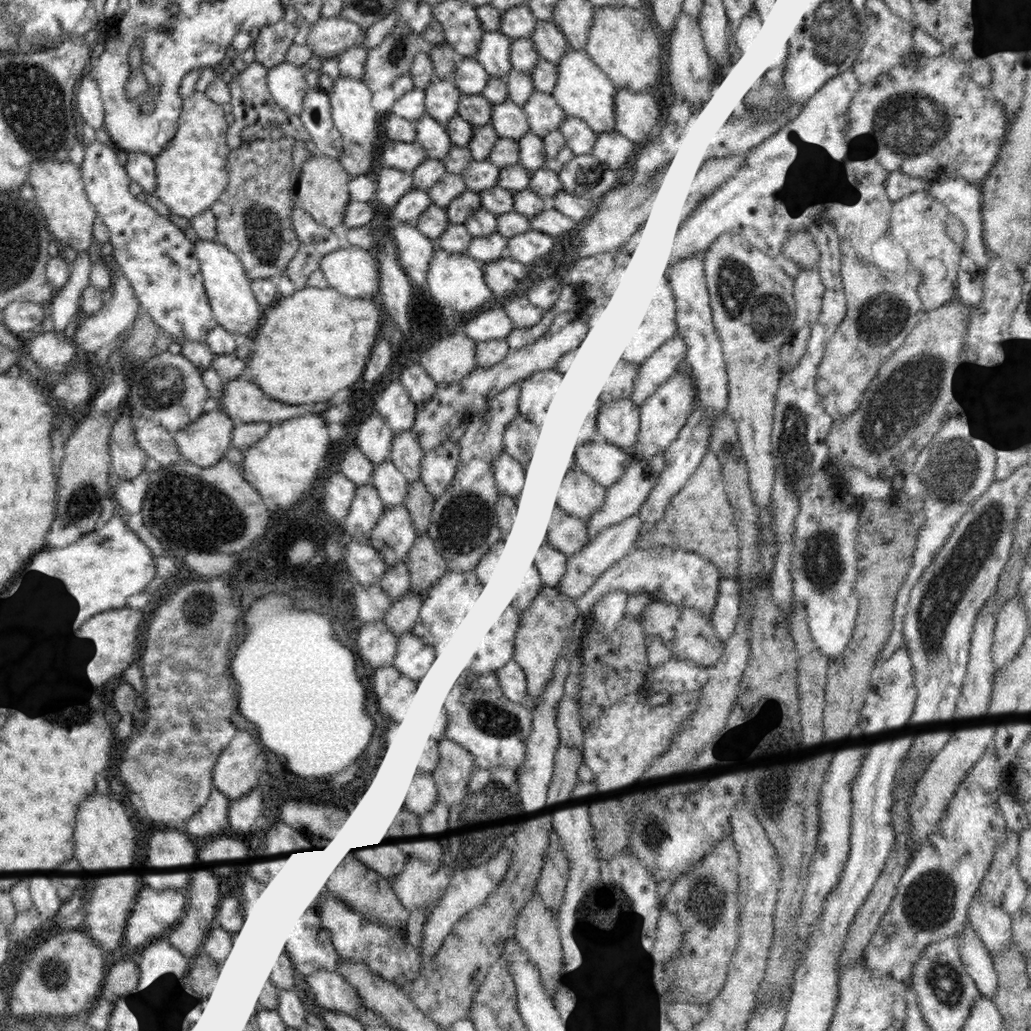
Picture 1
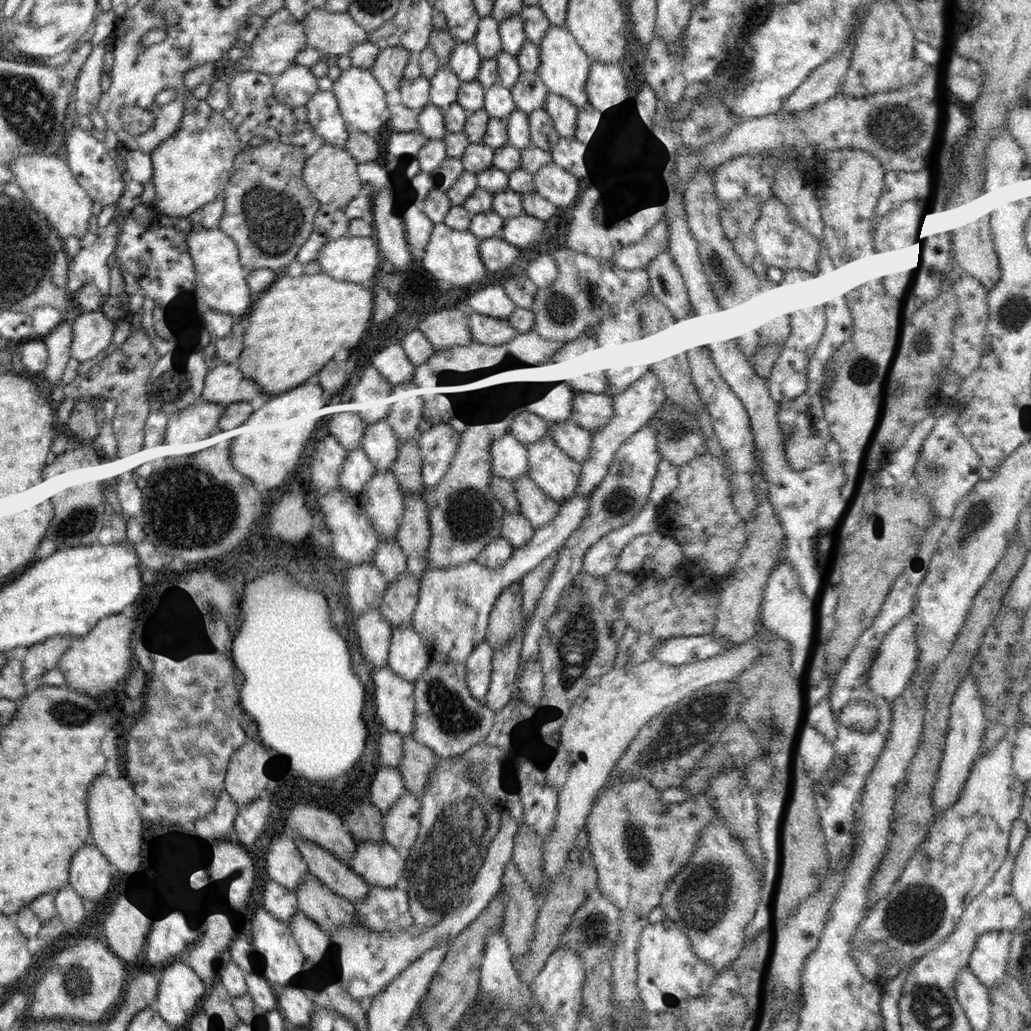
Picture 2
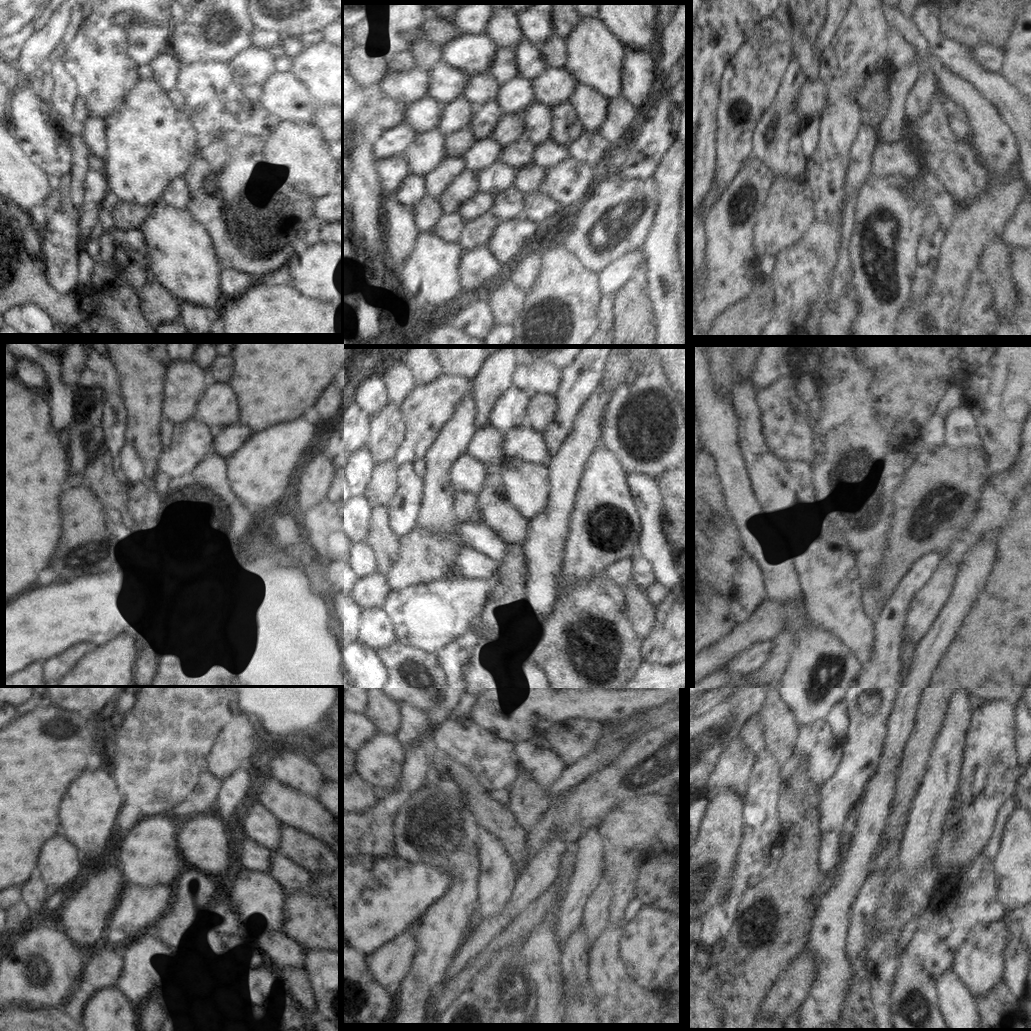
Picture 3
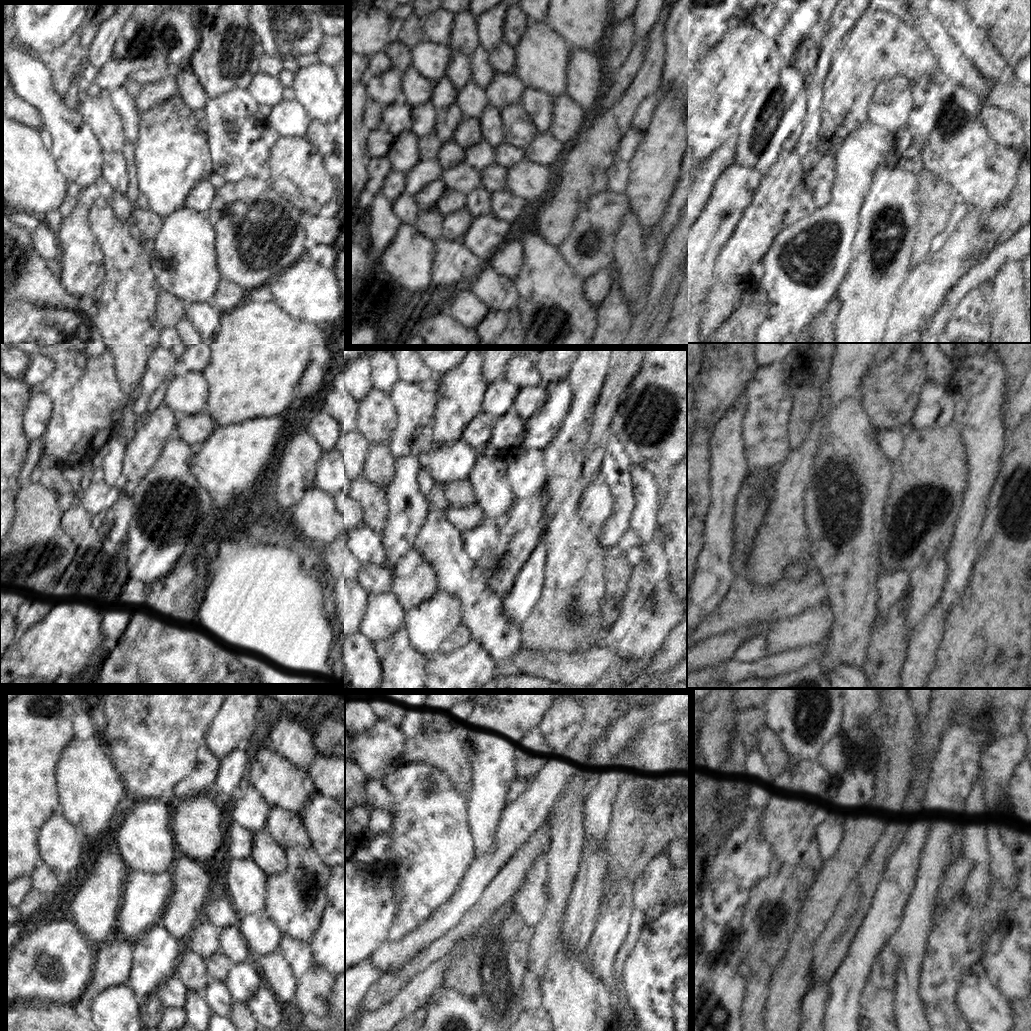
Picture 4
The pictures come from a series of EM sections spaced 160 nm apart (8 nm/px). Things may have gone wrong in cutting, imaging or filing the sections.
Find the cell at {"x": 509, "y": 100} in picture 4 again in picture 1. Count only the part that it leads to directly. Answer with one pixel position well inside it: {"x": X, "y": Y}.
{"x": 545, "y": 114}

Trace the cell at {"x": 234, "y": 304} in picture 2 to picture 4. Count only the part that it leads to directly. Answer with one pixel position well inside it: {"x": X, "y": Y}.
{"x": 183, "y": 258}

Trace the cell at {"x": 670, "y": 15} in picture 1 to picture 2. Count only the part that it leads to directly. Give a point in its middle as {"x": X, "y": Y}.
{"x": 643, "y": 11}

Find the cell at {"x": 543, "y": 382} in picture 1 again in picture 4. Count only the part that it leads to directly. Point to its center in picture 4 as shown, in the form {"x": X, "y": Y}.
{"x": 499, "y": 398}

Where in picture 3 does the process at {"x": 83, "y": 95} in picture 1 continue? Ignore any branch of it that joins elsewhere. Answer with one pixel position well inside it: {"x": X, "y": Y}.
{"x": 42, "y": 44}

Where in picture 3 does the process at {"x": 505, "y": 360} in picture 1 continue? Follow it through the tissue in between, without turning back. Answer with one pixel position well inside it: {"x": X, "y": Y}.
{"x": 427, "y": 410}

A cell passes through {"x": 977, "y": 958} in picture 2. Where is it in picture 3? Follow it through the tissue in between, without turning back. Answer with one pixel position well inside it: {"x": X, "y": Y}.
{"x": 979, "y": 963}

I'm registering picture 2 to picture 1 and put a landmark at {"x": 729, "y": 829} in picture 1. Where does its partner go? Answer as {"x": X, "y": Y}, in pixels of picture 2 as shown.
{"x": 729, "y": 841}

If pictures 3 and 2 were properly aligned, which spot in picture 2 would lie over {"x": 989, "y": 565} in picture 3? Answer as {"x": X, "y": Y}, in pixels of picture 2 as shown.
{"x": 981, "y": 583}

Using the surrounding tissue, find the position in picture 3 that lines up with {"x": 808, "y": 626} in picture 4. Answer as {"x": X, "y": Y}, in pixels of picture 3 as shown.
{"x": 832, "y": 614}

